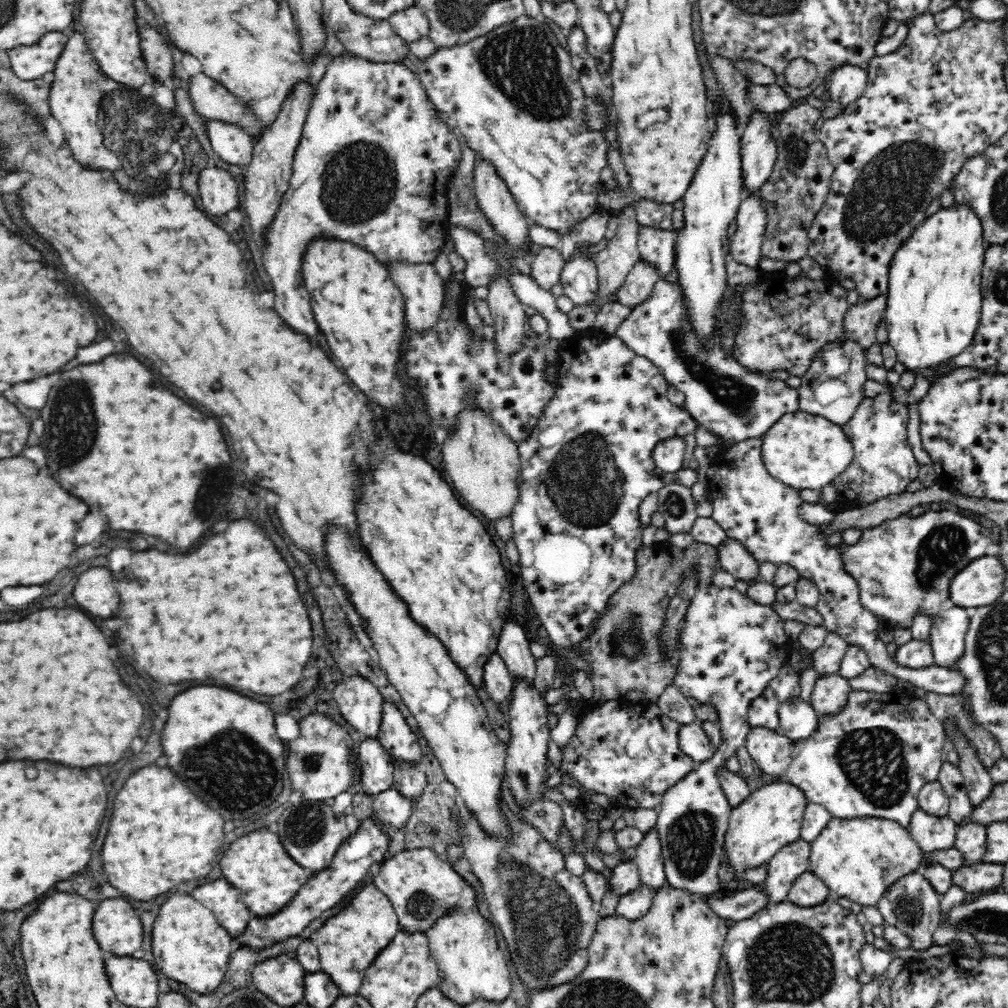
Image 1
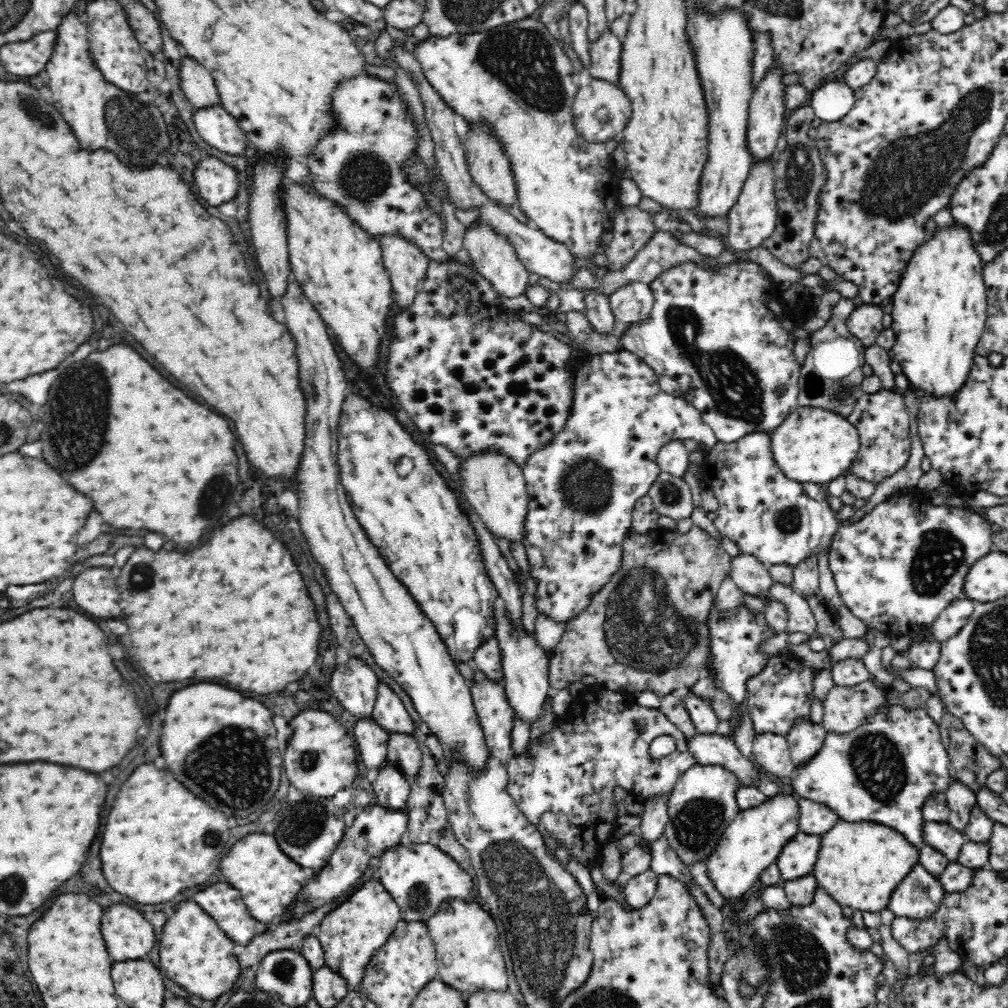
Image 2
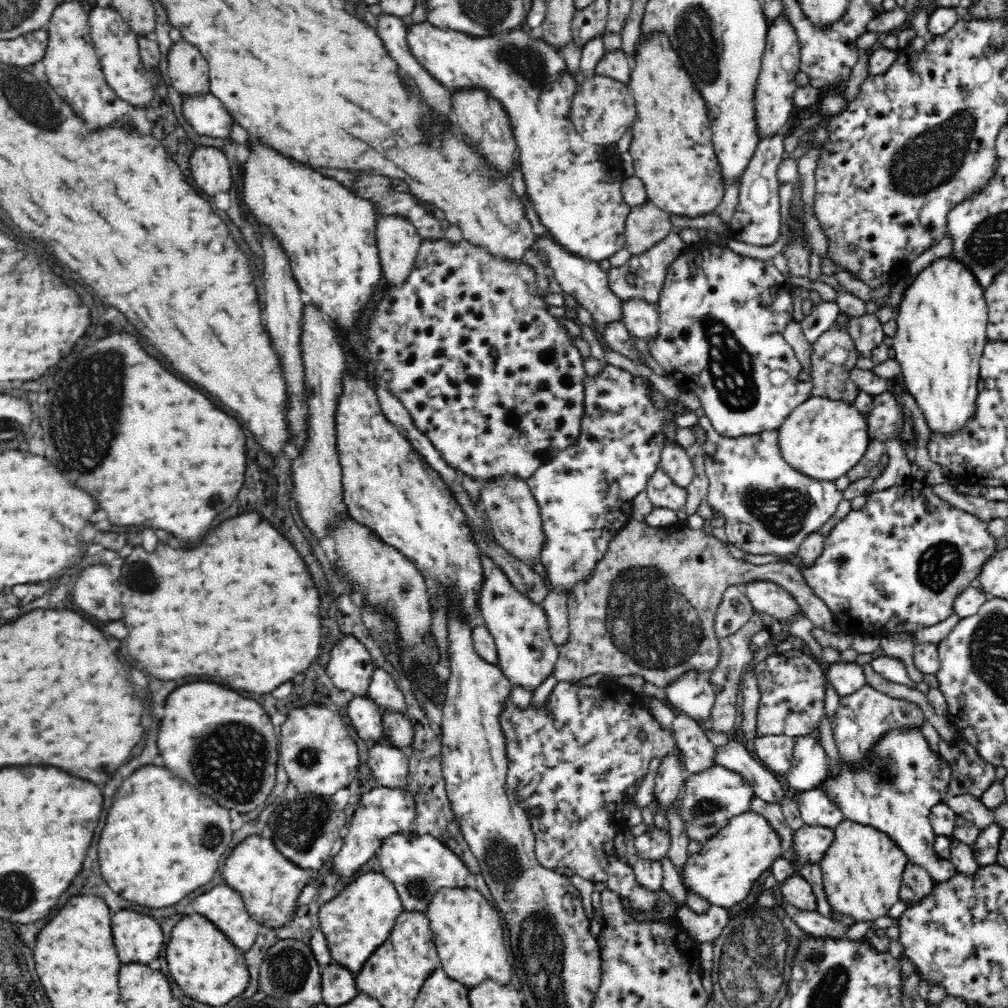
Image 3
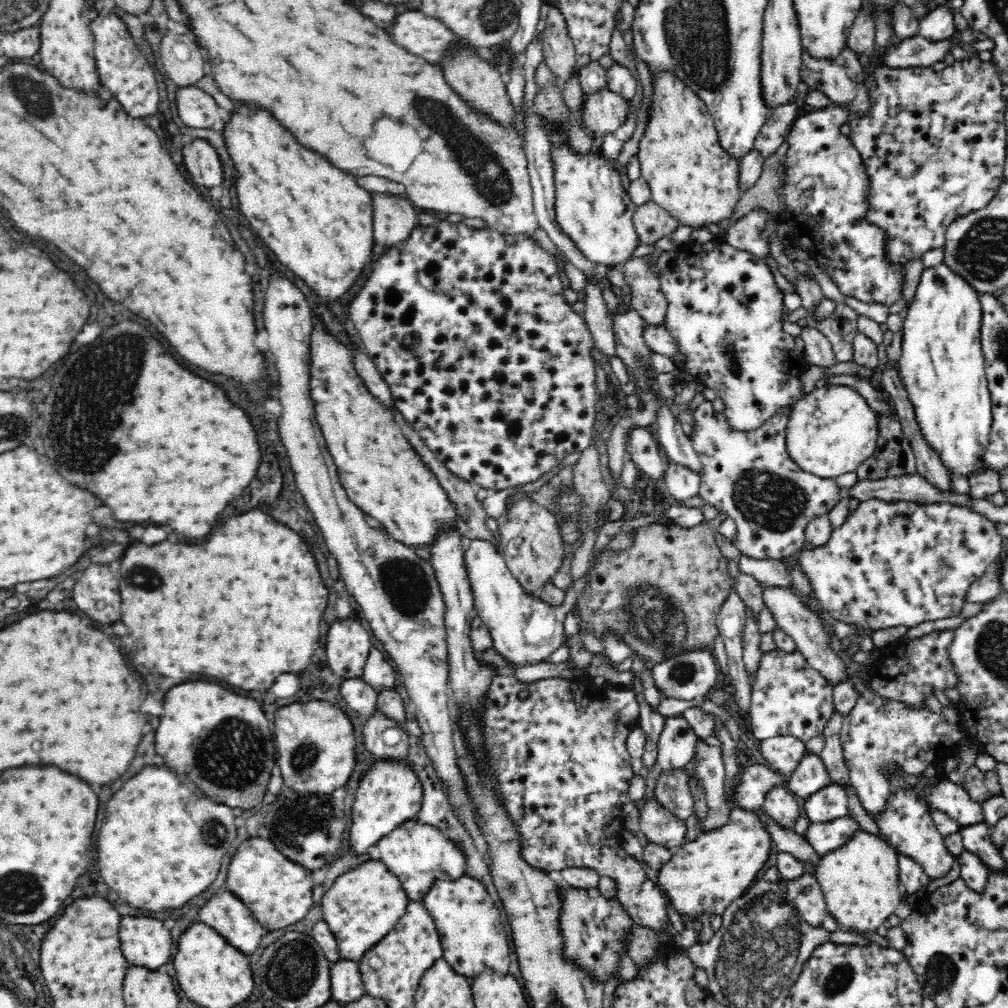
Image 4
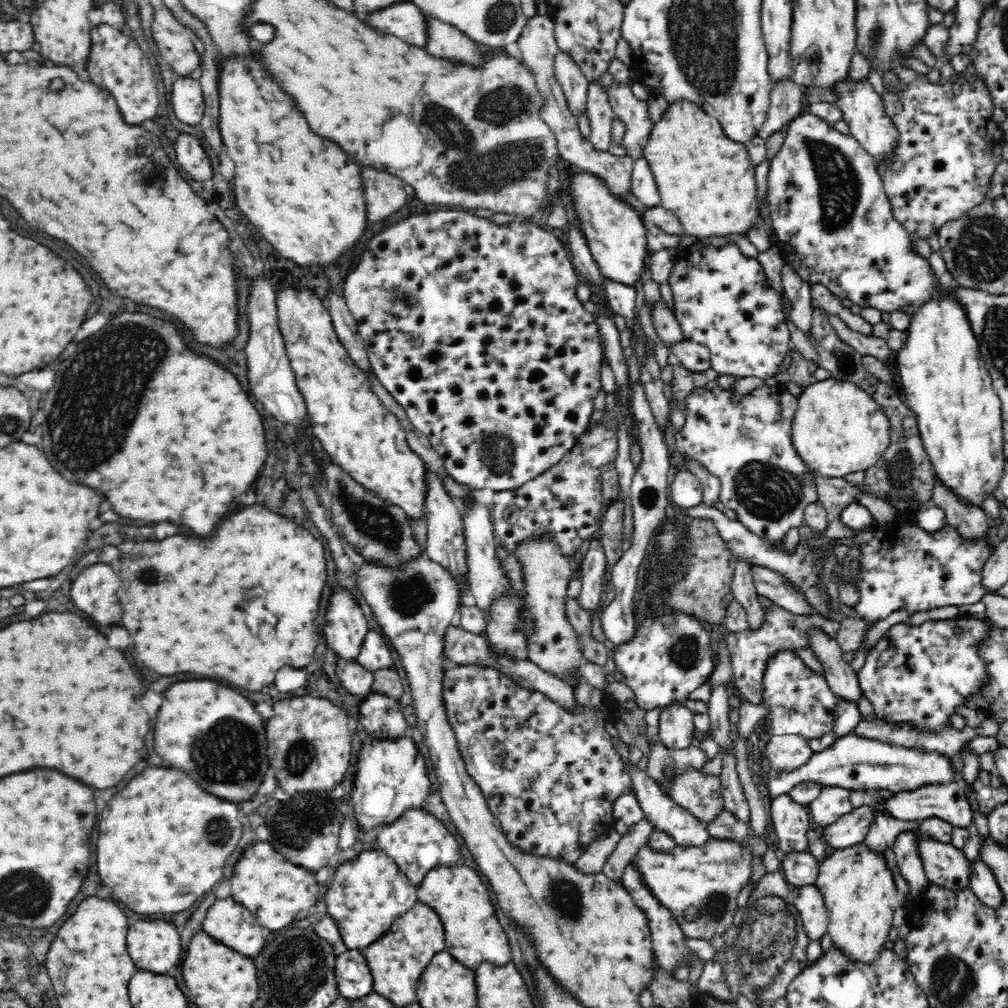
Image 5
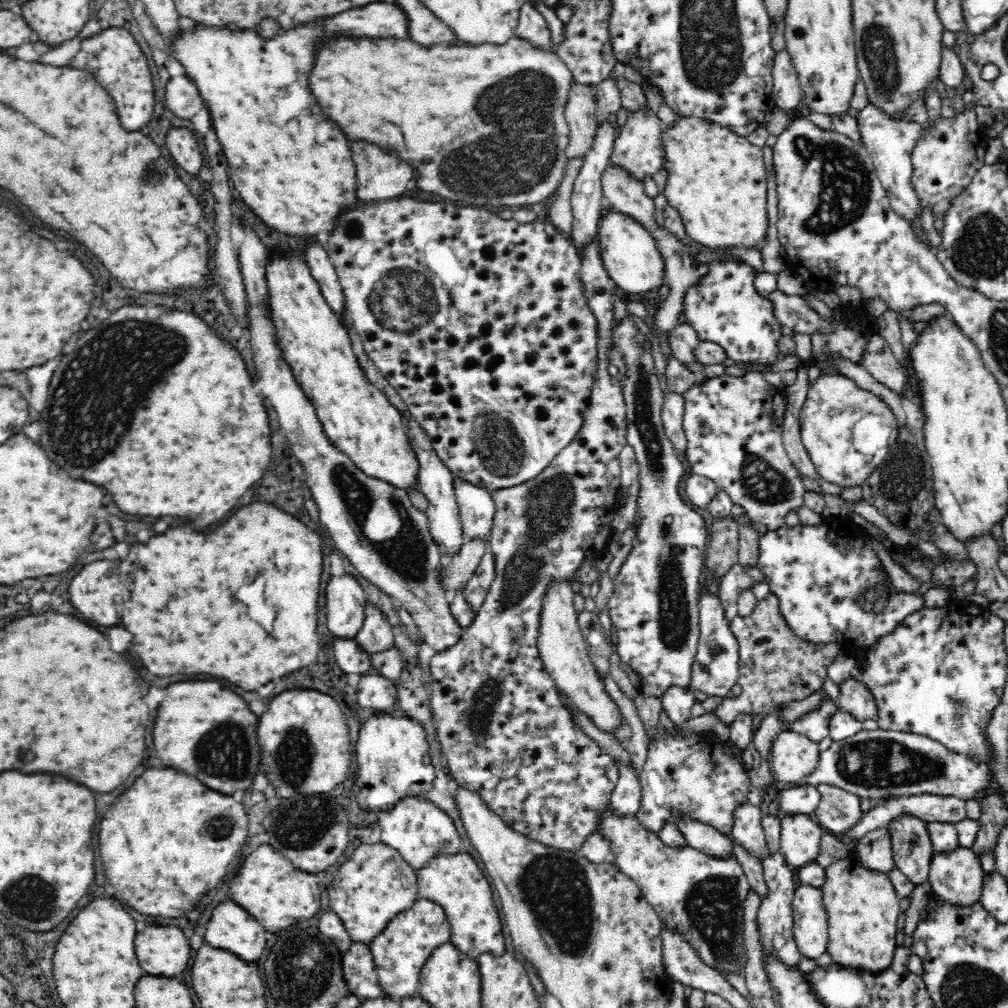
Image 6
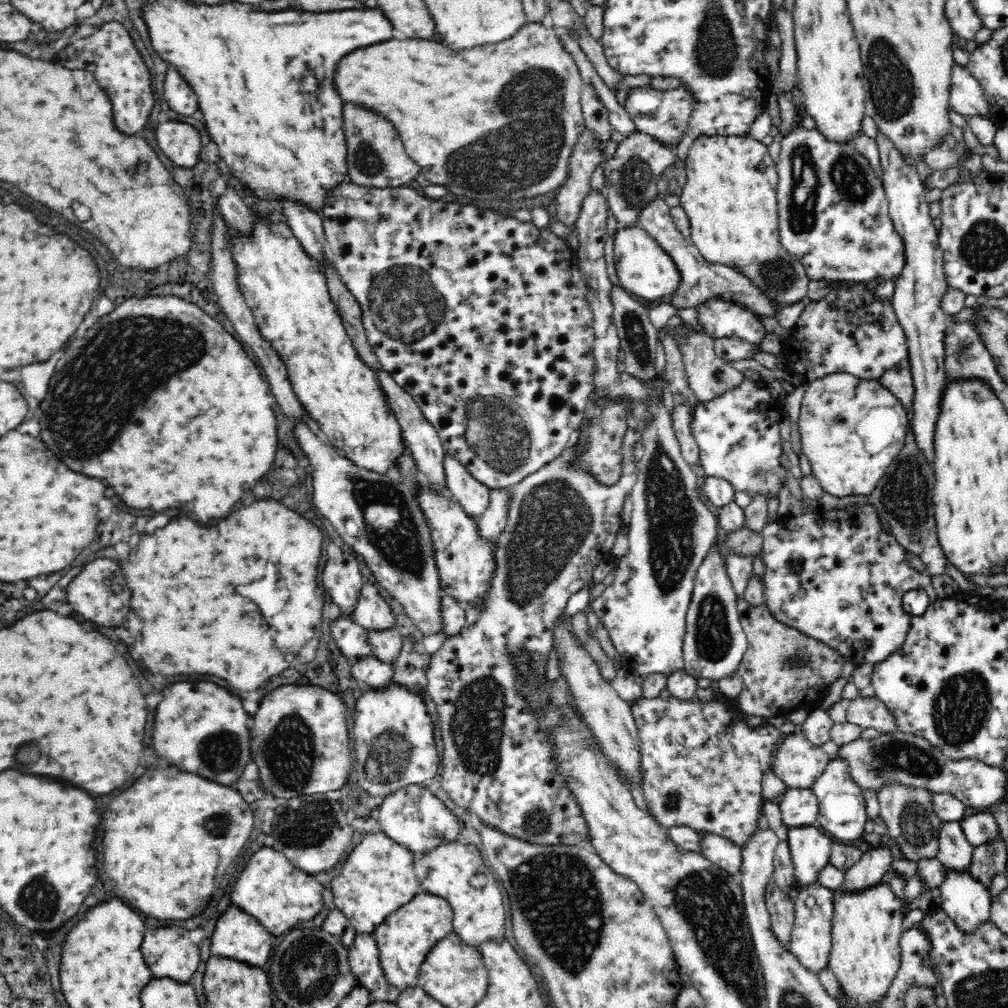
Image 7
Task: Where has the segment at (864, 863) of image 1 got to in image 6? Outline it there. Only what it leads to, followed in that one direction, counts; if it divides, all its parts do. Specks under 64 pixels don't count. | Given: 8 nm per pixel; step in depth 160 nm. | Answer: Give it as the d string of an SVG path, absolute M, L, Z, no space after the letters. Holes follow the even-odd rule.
M850 850L845 858L825 868L824 884L819 888L823 891L823 903L828 915L827 951L838 965L866 969L870 973L882 973L888 969L895 957L896 920L901 913L901 898L896 893L888 873L864 867L857 856L856 850Z

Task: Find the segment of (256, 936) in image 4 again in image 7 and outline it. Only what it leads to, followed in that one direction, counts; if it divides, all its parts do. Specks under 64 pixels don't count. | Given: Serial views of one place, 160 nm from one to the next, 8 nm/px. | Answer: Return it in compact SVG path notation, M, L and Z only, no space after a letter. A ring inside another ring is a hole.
M236 906L218 920L212 936L212 956L262 966L272 954L272 934Z

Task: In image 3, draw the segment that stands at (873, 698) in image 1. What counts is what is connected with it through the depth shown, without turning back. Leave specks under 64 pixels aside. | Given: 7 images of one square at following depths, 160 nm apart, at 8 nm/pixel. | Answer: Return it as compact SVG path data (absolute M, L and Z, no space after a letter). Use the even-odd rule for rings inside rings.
M920 727L890 730L852 768L849 768L849 764L841 758L841 754L838 754L837 765L838 770L834 773L828 764L826 778L814 789L826 793L834 801L834 805L842 811L846 821L872 825L888 834L906 853L909 863L923 866L936 883L943 883L955 877L955 874L958 873L957 868L949 860L943 860L934 853L932 846L937 834L933 831L928 818L932 806L945 802L948 798L948 787L952 778L951 765L940 753L933 752Z

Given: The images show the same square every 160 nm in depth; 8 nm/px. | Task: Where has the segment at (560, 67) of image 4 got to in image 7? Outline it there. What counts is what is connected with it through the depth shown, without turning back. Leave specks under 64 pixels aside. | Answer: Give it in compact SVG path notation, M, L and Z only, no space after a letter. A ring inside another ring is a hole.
M587 129L570 156L571 170L568 180L555 192L554 214L560 222L570 227L576 224L584 199L590 191L594 170L602 162L606 161L602 159L598 145Z

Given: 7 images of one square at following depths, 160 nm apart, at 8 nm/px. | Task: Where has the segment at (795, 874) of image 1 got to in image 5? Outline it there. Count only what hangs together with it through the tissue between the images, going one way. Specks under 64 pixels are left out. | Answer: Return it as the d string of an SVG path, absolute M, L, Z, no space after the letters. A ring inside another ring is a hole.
M872 804L853 808L851 813L840 817L834 825L824 826L820 830L823 846L838 850L860 844L868 834L871 820L874 820Z

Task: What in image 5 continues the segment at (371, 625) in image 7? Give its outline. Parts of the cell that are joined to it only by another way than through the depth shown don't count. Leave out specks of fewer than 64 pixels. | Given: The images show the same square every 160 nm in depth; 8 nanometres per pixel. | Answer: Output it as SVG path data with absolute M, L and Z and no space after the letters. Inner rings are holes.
M370 629L363 644L364 646L362 646L362 650L360 650L360 654L356 658L360 666L372 672L372 674L380 669L394 668L392 650L388 646L388 640L384 639L382 634Z

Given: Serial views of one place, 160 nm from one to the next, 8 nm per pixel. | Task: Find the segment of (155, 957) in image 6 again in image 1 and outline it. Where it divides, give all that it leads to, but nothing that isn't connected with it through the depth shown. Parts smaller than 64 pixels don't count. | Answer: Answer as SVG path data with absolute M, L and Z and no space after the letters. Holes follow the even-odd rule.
M122 898L104 900L96 906L92 930L104 956L130 956L142 946L142 922Z

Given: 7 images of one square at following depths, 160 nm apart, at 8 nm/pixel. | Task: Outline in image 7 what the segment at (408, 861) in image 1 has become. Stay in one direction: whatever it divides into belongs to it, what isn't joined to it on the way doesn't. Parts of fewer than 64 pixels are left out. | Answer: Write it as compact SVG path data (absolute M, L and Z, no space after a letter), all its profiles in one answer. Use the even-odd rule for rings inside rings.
M423 783L407 784L383 797L377 809L380 830L394 841L406 845L415 855L431 849L437 843L461 837L458 818L434 795L433 786L426 788Z

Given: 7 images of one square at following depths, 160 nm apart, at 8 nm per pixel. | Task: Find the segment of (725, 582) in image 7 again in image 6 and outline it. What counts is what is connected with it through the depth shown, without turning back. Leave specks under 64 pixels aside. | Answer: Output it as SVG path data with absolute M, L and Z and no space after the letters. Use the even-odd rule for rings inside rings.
M704 588L700 596L700 636L698 656L693 665L691 686L702 690L707 696L728 697L730 688L738 680L739 647L736 637L730 633L731 629L724 617L724 608L718 593L711 593Z

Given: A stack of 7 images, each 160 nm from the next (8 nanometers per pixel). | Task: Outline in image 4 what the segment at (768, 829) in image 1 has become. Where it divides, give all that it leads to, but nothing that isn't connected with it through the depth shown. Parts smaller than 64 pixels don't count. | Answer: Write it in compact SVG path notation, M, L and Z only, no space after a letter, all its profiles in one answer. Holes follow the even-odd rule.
M734 807L724 826L707 830L692 842L682 845L659 870L658 882L679 914L698 920L704 914L722 914L756 880L772 850L772 840L758 812Z

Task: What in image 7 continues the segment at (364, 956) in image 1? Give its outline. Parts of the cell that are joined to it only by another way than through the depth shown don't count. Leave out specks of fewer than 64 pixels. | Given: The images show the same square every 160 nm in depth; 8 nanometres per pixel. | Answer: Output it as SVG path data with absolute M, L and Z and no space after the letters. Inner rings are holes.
M384 831L366 834L362 842L352 849L342 870L332 880L336 906L348 914L348 920L358 933L372 934L389 915L422 893L420 882L413 869L415 854L406 845L394 841Z

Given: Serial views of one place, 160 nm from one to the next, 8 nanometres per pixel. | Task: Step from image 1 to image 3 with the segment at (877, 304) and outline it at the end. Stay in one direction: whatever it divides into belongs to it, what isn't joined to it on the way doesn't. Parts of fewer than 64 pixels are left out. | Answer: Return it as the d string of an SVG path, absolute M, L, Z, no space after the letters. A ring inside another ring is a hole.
M866 312L859 317L851 317L848 329L854 341L854 351L864 358L870 358L872 350L881 345L885 337L883 324L876 318L875 313Z

